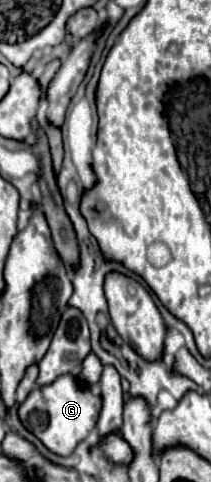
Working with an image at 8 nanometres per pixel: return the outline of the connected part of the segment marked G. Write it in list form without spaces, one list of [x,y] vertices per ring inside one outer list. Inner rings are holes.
[[[64,374],[46,386],[36,386],[20,404],[18,416],[22,424],[54,454],[68,456],[96,426],[102,410],[102,396],[94,394],[90,386],[82,384],[78,376]]]

